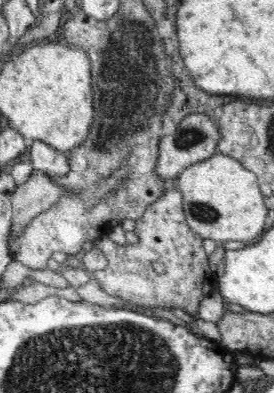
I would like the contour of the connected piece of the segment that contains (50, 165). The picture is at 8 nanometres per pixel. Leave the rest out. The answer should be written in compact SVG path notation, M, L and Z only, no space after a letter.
M35 140L31 144L31 162L33 162L35 170L41 170L53 178L63 178L65 174L71 172L69 156L39 140Z

